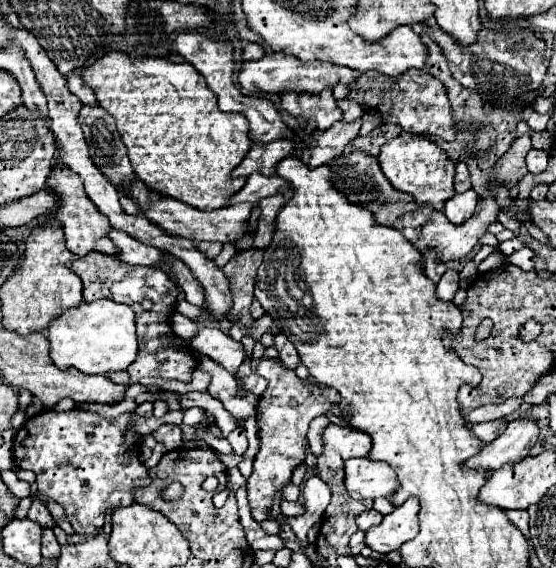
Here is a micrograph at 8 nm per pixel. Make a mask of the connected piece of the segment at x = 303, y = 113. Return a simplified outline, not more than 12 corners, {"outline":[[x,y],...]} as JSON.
{"outline":[[332,89],[282,91],[282,109],[326,131],[342,119]]}

